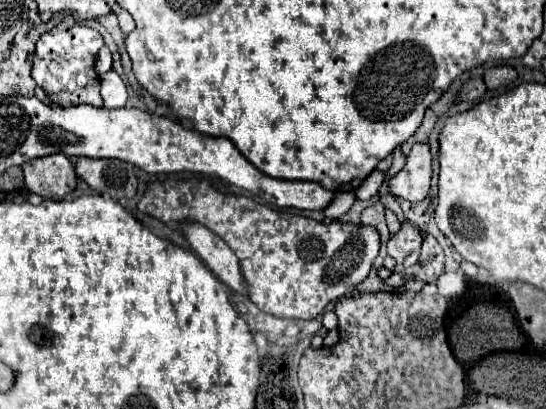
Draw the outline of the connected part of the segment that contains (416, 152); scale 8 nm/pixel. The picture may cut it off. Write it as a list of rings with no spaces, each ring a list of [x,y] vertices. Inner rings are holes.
[[[425,142],[413,144],[403,170],[391,178],[389,188],[397,198],[405,198],[409,202],[419,202],[429,194],[429,184],[433,176],[433,156],[431,148]]]

